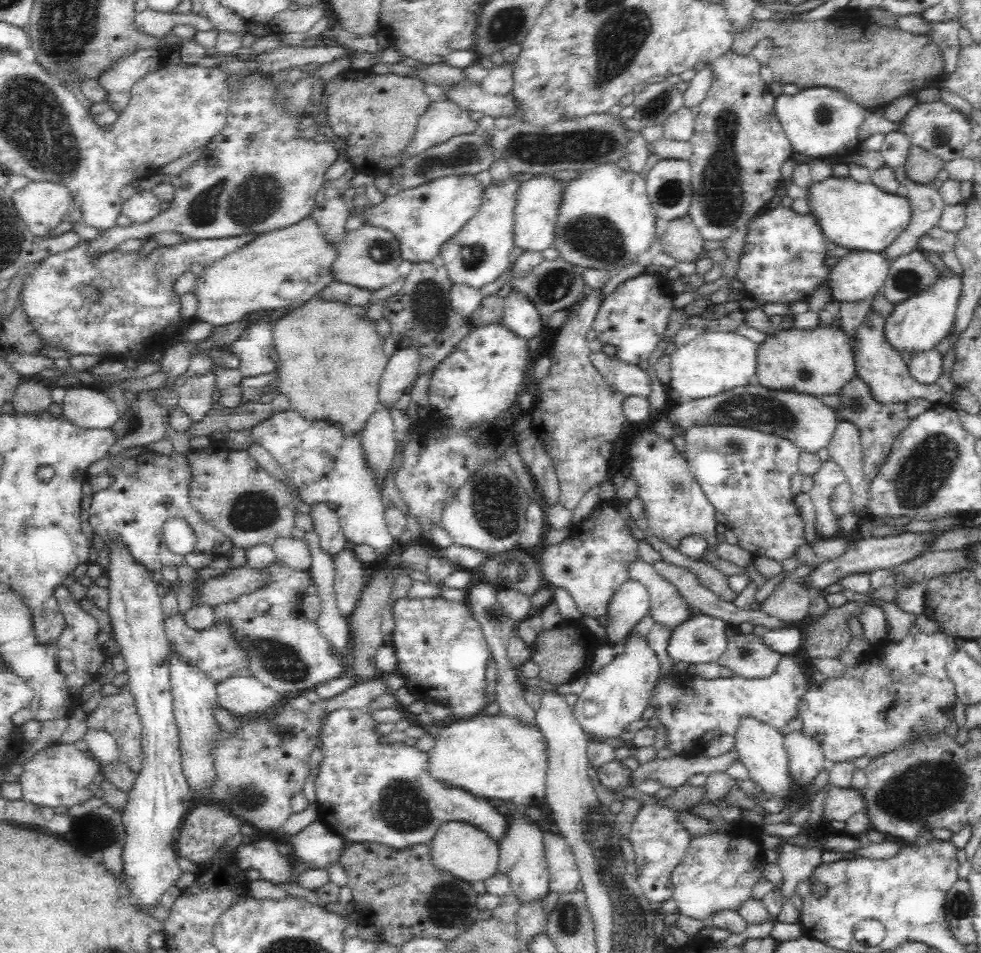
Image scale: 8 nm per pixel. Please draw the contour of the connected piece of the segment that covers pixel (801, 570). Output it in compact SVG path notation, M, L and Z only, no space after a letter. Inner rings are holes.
M801 564L794 572L785 574L782 581L762 602L762 612L784 622L798 622L806 618L814 595L805 588L802 580L810 572L812 567Z

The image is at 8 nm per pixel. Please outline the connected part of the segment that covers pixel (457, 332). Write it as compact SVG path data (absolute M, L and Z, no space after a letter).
M434 262L414 263L411 271L404 276L402 288L387 298L383 317L390 321L391 335L395 338L398 349L411 345L419 348L421 374L442 362L472 327L468 319L452 309L452 284L445 266L438 266Z

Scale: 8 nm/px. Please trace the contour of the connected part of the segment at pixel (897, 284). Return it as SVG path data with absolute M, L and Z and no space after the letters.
M914 249L892 261L880 293L895 305L930 288L940 275L940 271L923 255L923 251Z

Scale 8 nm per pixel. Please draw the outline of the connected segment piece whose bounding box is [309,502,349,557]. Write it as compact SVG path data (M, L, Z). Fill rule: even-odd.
M320 502L311 506L312 514L309 514L314 521L314 532L320 540L320 547L331 557L341 550L349 547L349 543L344 537L337 512L330 510L330 506Z

